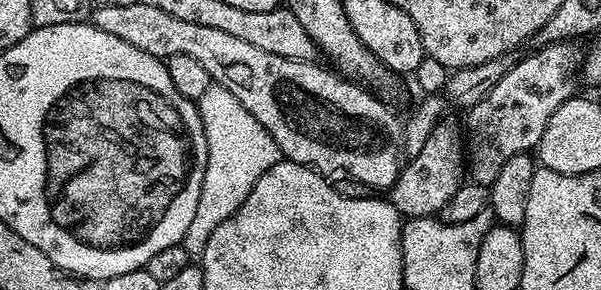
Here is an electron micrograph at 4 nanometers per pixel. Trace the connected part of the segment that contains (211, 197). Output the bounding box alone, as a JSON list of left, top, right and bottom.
[183,84,282,259]

